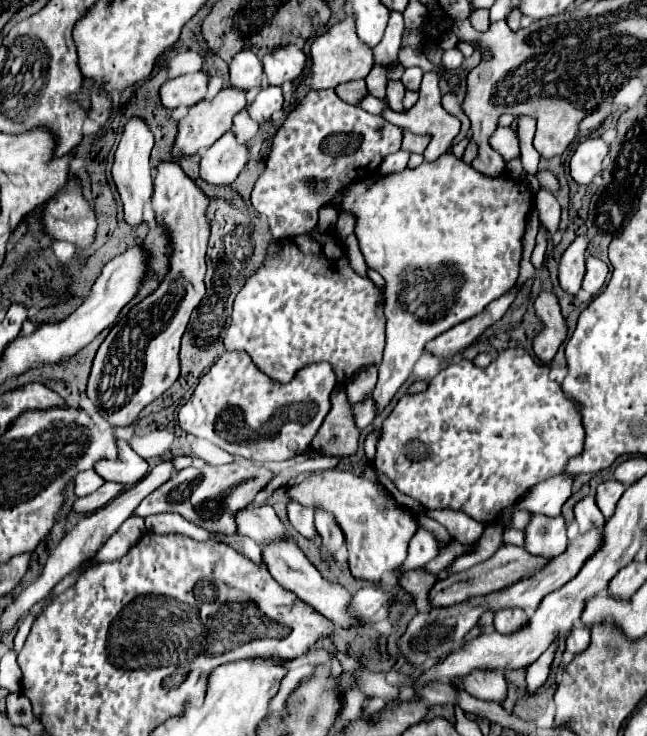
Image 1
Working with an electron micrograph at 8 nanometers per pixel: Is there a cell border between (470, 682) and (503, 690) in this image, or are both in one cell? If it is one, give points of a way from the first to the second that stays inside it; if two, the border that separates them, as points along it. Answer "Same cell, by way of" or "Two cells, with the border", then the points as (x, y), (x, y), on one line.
Same cell, by way of (487, 687)

